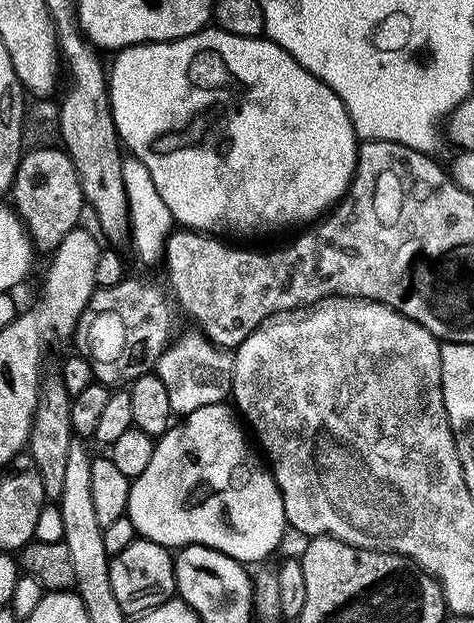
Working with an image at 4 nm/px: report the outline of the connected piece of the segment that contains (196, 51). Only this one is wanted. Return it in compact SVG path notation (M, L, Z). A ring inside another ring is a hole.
M205 29L198 35L190 37L182 37L175 39L173 43L135 43L132 47L125 47L115 52L116 59L110 63L110 70L107 72L108 80L108 101L112 109L112 120L116 126L116 133L120 137L120 142L125 148L128 147L133 156L140 160L142 165L146 165L146 169L150 173L150 177L154 181L154 189L158 189L158 197L162 197L162 201L166 201L166 209L170 209L173 220L181 228L191 229L193 231L203 231L205 233L224 233L220 231L229 231L232 235L264 235L267 231L276 231L279 227L288 227L291 223L304 223L300 225L308 225L313 221L319 220L329 209L336 206L341 199L344 198L349 185L352 183L352 175L356 172L356 152L358 150L358 136L356 130L352 127L352 118L348 116L348 110L345 109L344 103L330 90L325 83L310 74L298 61L294 61L294 57L290 57L290 53L286 53L276 43L267 37L253 37L250 35L231 35L228 31L219 29Z

